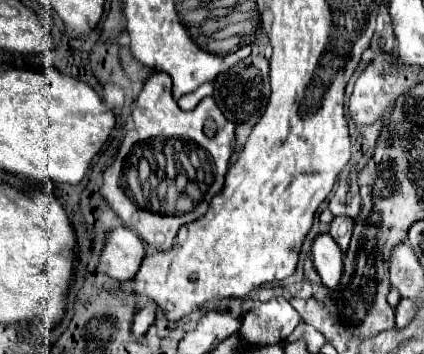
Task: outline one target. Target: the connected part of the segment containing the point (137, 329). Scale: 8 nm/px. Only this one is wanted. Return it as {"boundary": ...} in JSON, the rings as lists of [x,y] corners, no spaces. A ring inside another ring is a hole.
{"boundary":[[[143,303],[141,305],[141,309],[137,311],[135,321],[133,321],[133,335],[135,337],[141,337],[149,329],[149,325],[155,319],[155,311],[157,311],[157,305],[155,303]]]}

